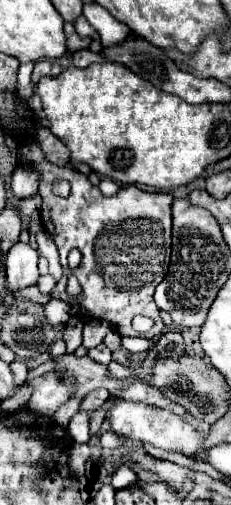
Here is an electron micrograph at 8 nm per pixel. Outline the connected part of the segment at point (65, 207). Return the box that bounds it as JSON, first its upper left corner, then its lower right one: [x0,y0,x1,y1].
[19,144,173,340]

